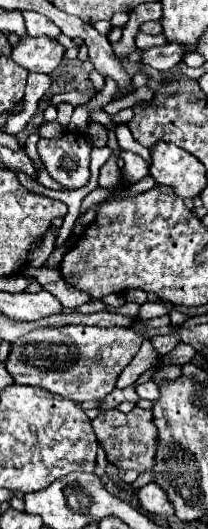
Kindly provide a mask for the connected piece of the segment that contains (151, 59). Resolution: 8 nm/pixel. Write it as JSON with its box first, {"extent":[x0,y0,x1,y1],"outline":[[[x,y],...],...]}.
{"extent":[140,43,184,71],"outline":[[[166,43],[160,47],[150,47],[140,53],[140,63],[156,69],[156,71],[170,71],[178,65],[184,57],[184,47],[176,43]]]}

